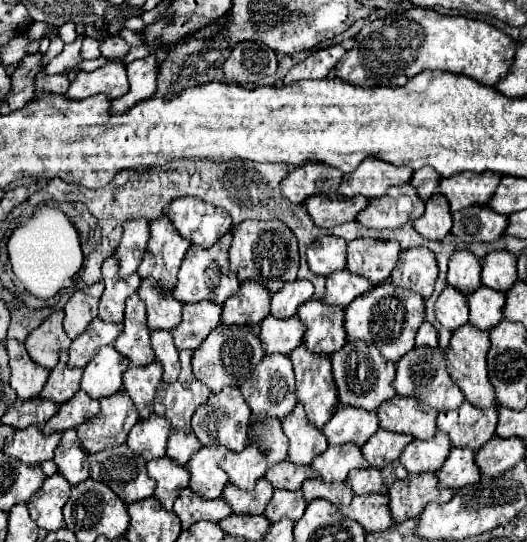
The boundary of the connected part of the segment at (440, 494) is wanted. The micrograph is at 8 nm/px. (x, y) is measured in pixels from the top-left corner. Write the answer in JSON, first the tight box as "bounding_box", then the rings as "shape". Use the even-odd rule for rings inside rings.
{"bounding_box":[388,473,454,523],"shape":[[[408,473],[404,481],[396,481],[388,491],[390,513],[396,523],[418,517],[428,503],[448,503],[454,489],[442,489],[436,473]],[[398,517],[398,519],[396,519]]]}

